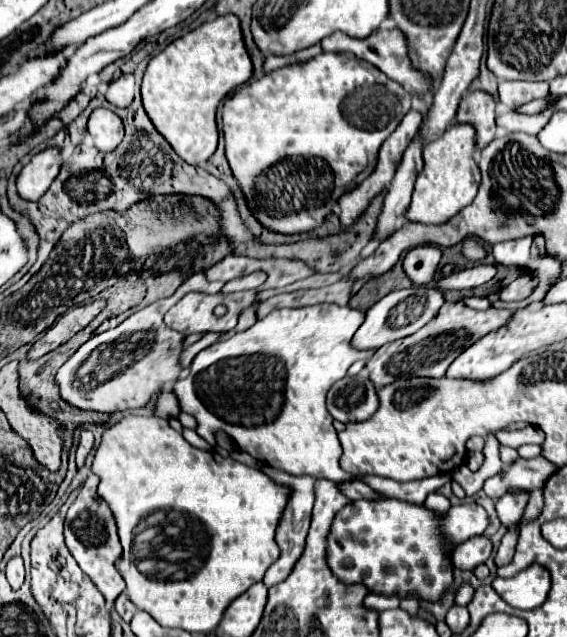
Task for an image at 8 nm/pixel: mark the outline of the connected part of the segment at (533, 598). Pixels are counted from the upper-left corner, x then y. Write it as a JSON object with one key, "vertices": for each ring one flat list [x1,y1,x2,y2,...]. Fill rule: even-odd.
{"vertices":[[541,564,527,566,513,578,495,578,493,590,513,608,533,610,541,606,551,590,551,574]]}

